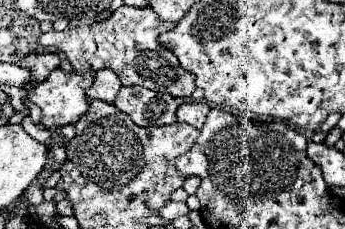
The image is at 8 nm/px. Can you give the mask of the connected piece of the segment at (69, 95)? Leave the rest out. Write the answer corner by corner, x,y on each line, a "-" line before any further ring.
58,67
48,75
48,79
44,83
38,83
34,89
30,89
30,93
28,93
30,101
34,101
42,109
42,125
46,129
54,131
54,129
62,127
66,123
76,123
80,119
80,115
84,115
86,109
88,109
86,89
92,85
92,81
94,81
92,71
66,73

